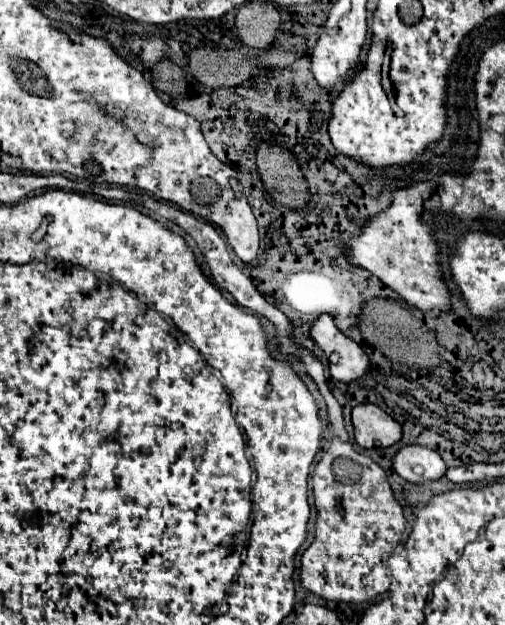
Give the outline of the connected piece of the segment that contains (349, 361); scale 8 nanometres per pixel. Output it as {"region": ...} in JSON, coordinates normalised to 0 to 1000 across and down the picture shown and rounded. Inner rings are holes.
{"region":[[[638,504],[614,526],[614,536],[653,578],[661,610],[693,613],[717,606],[733,594],[733,571],[713,549],[681,536],[653,504]]]}

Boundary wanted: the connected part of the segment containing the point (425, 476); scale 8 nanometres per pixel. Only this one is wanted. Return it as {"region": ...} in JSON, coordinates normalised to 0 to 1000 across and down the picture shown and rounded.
{"region":[[[804,712],[780,731],[780,750],[804,770],[828,776],[875,766],[887,747],[863,722],[832,712]]]}

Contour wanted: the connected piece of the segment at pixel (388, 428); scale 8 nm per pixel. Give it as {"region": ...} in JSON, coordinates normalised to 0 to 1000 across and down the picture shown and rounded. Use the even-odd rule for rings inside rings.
{"region":[[[721,645],[697,654],[697,677],[705,709],[713,715],[741,715],[741,709],[756,715],[772,715],[796,702],[796,683],[784,670],[776,670],[764,658],[737,645]]]}

